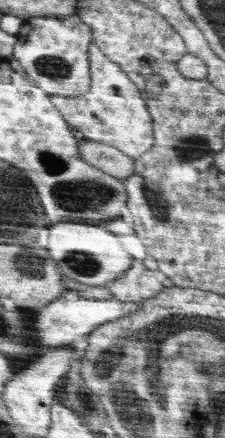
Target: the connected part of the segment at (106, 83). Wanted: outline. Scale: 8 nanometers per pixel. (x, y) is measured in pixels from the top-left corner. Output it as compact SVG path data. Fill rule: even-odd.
M95 43L90 48L90 65L92 84L88 92L69 97L53 95L53 105L61 111L69 126L82 132L87 140L116 147L133 159L148 153L156 144L156 136L153 134L153 117L141 91L118 67L117 62L106 58Z

